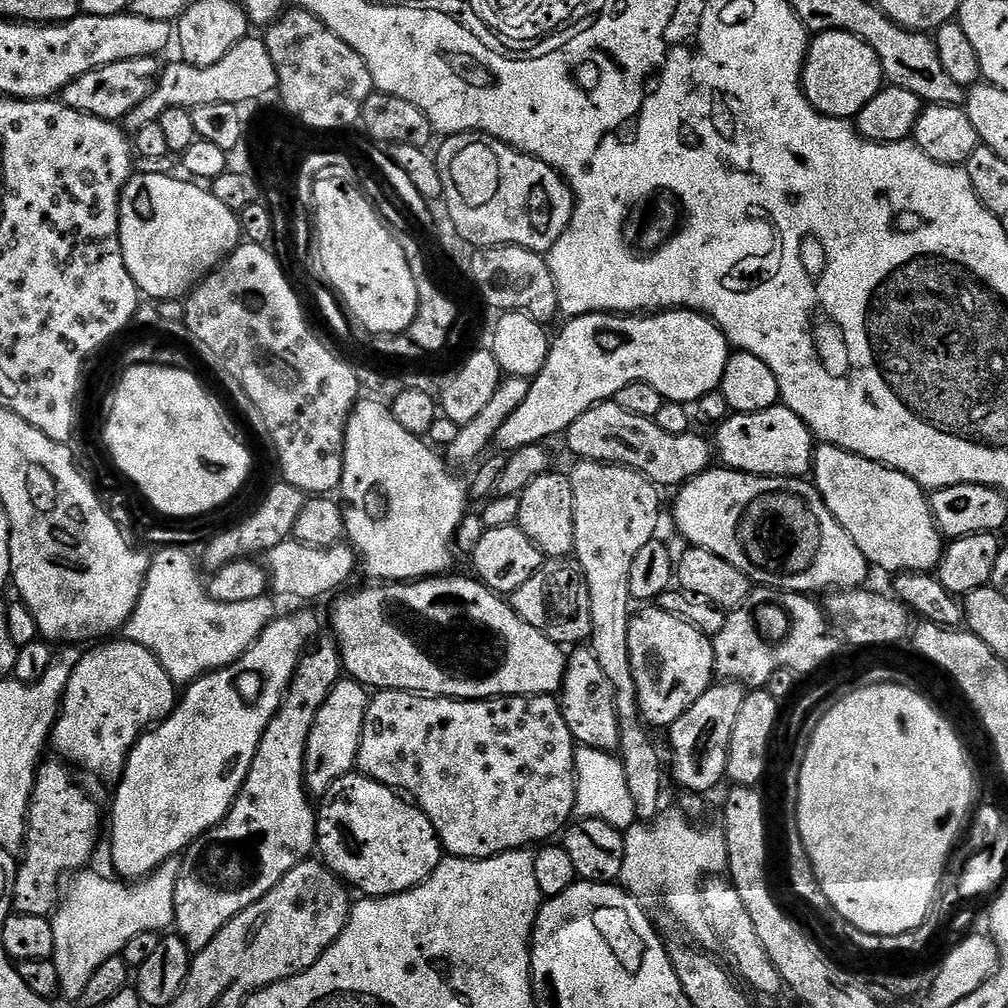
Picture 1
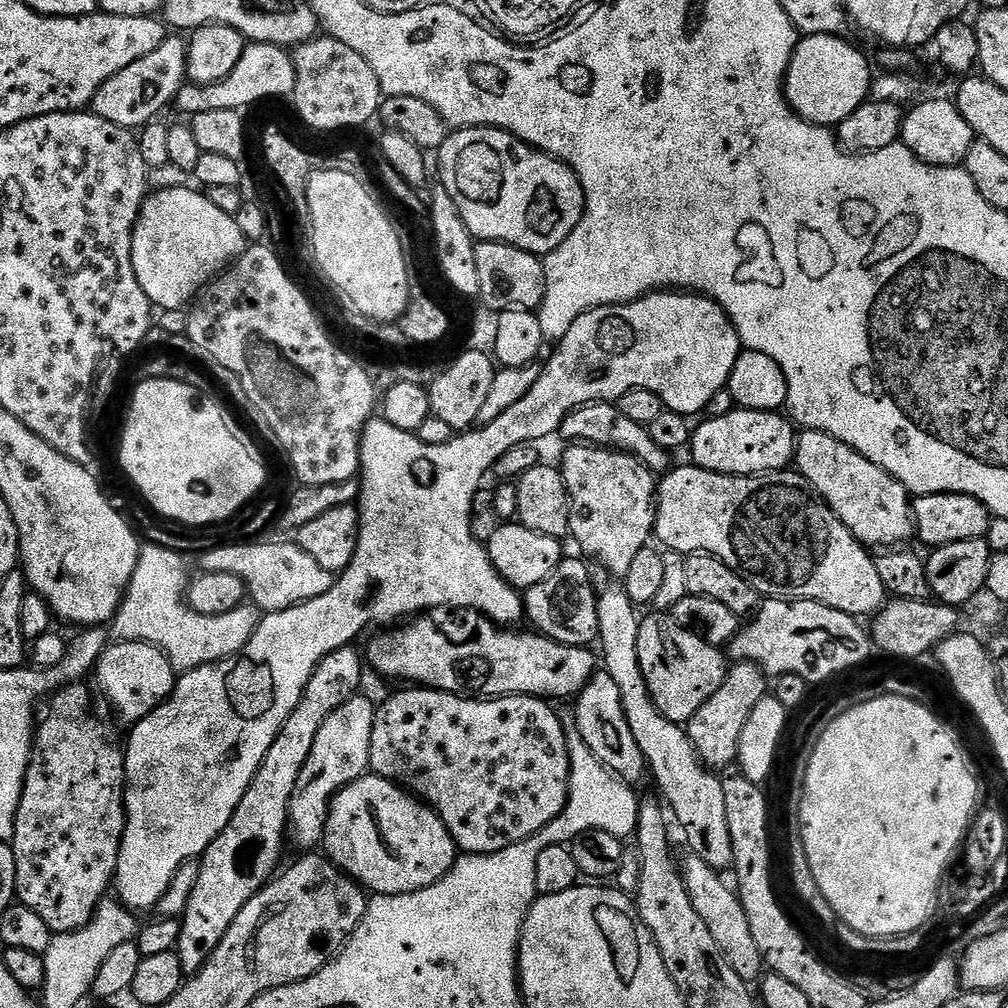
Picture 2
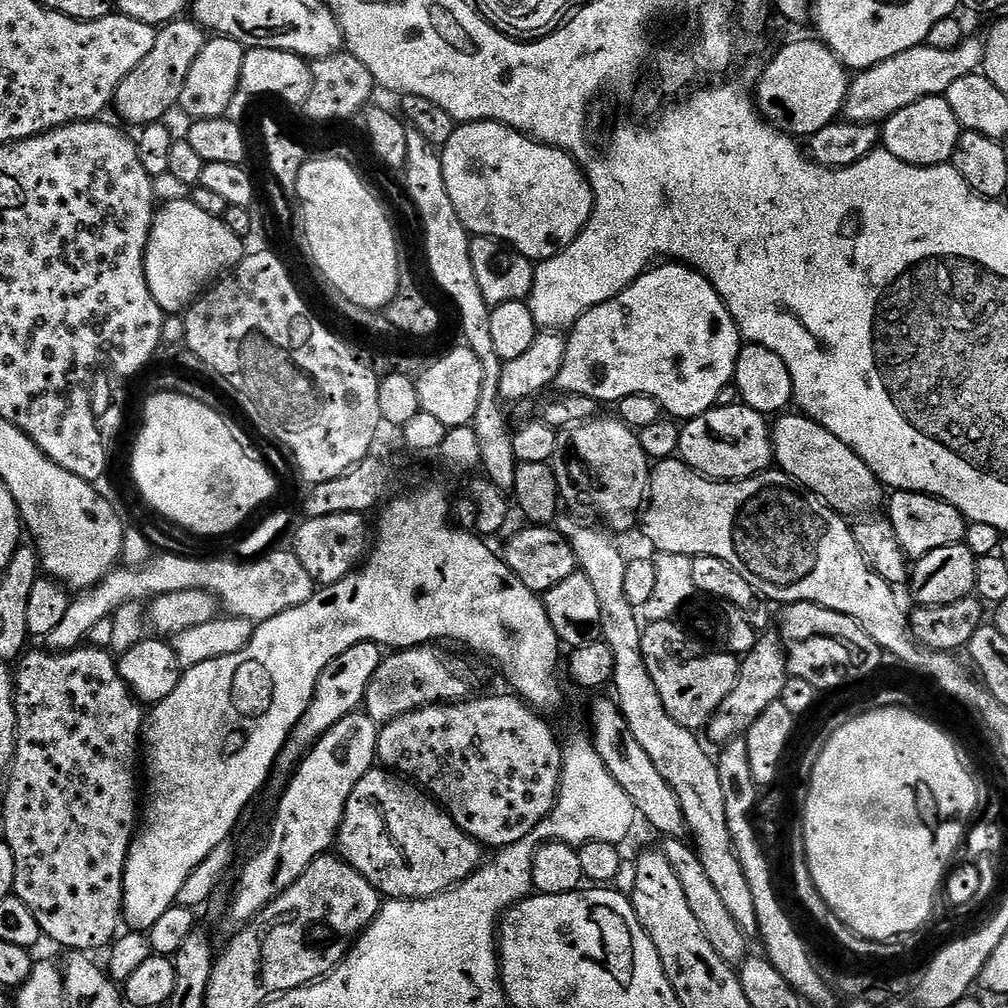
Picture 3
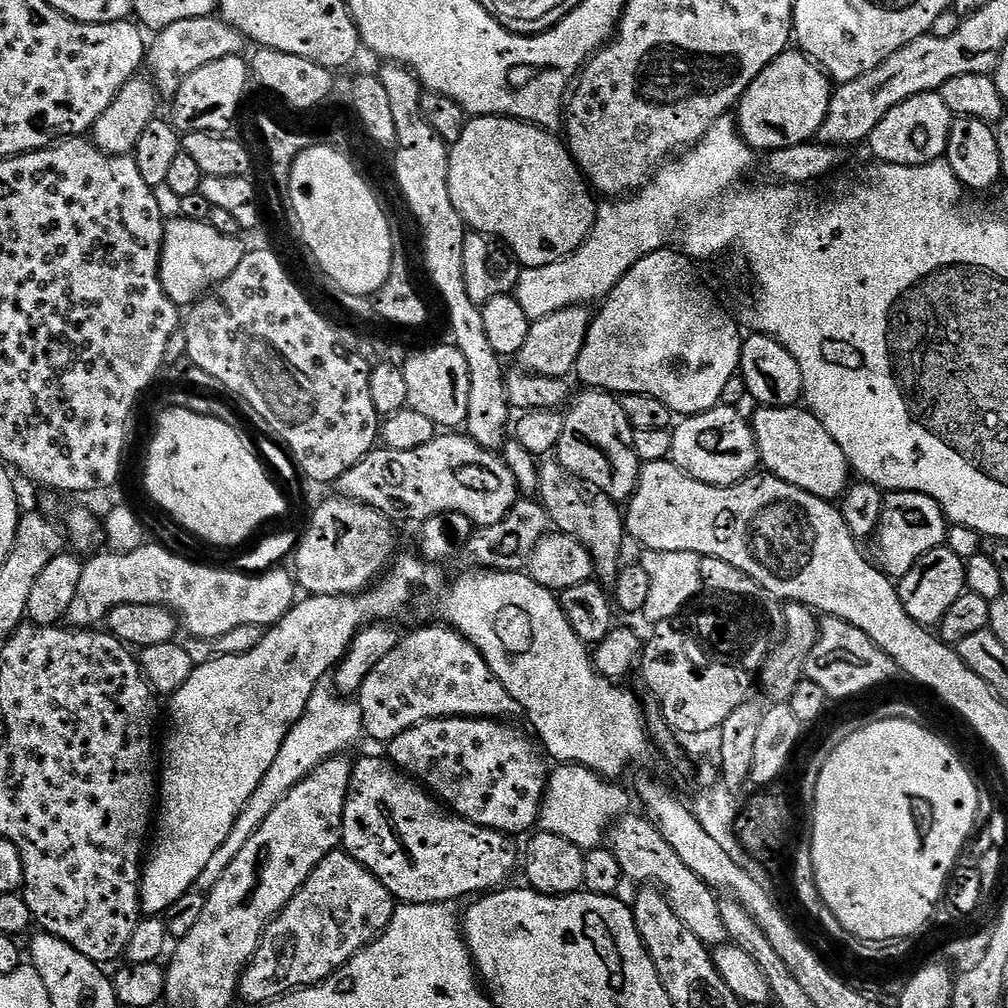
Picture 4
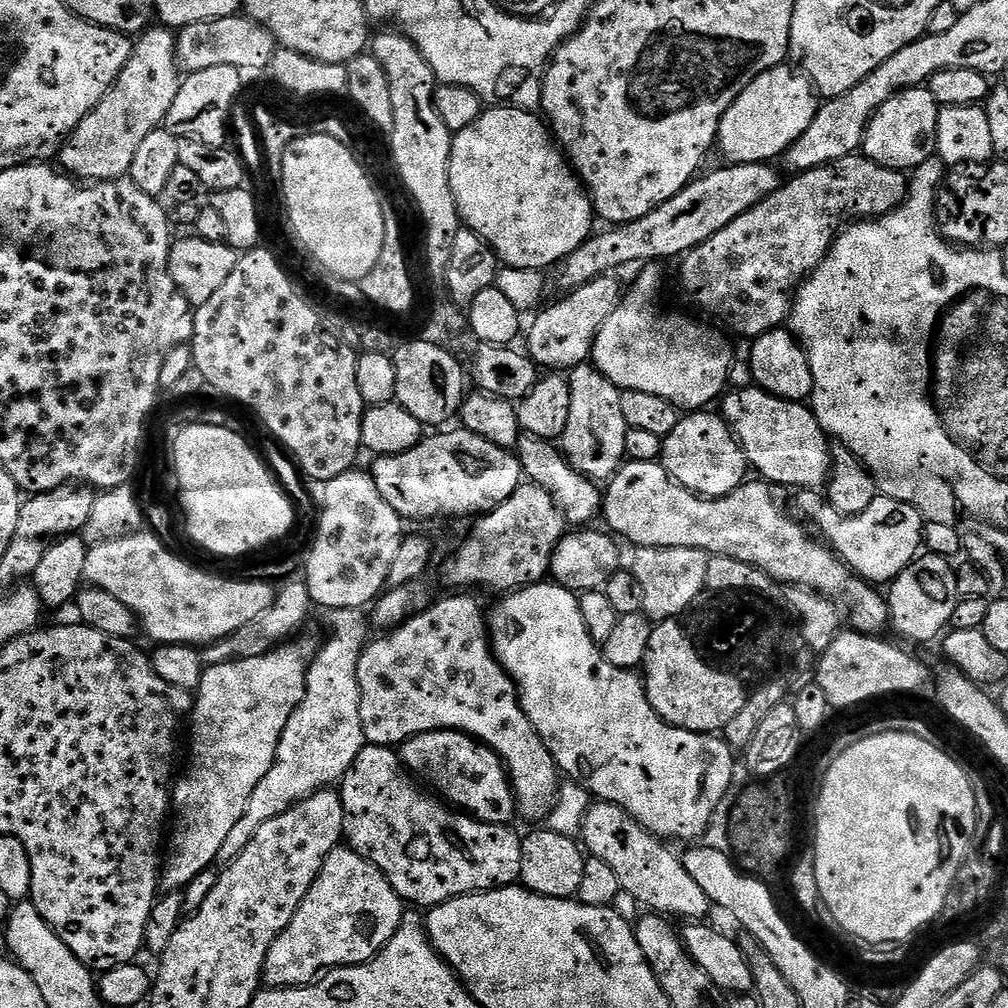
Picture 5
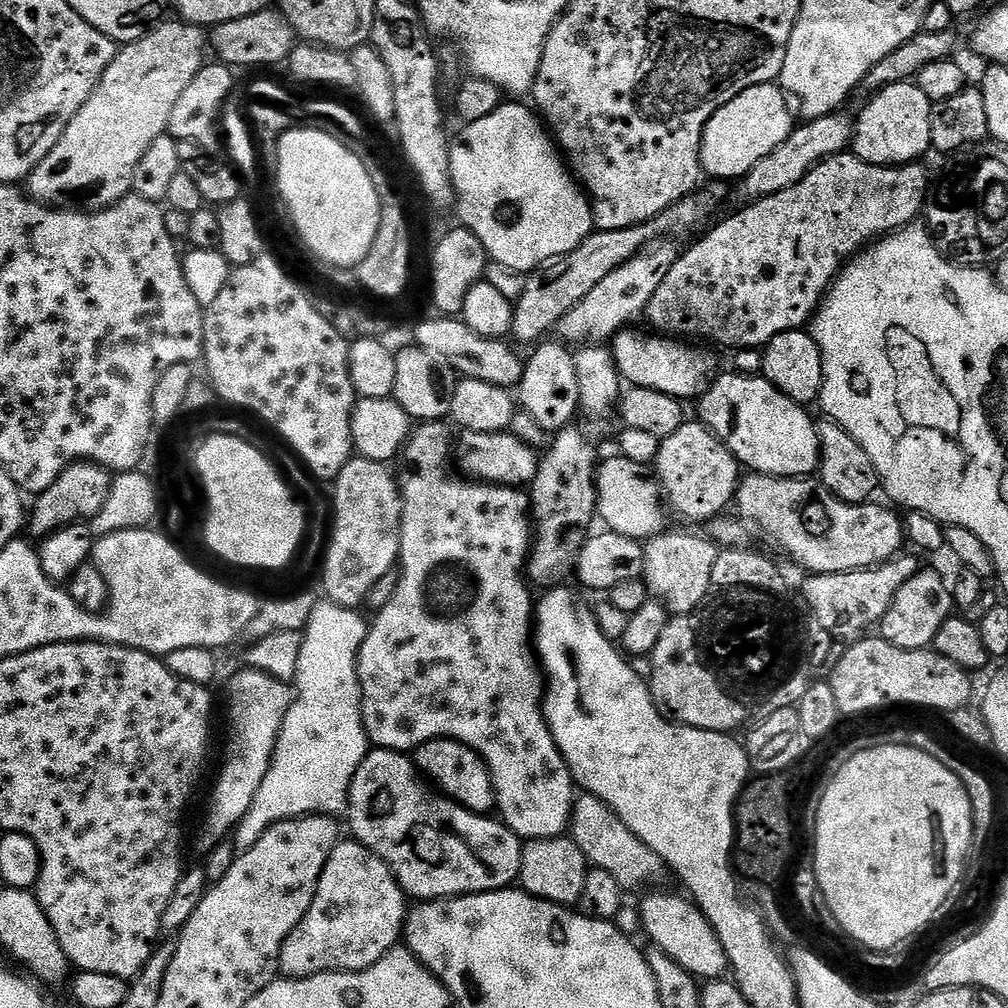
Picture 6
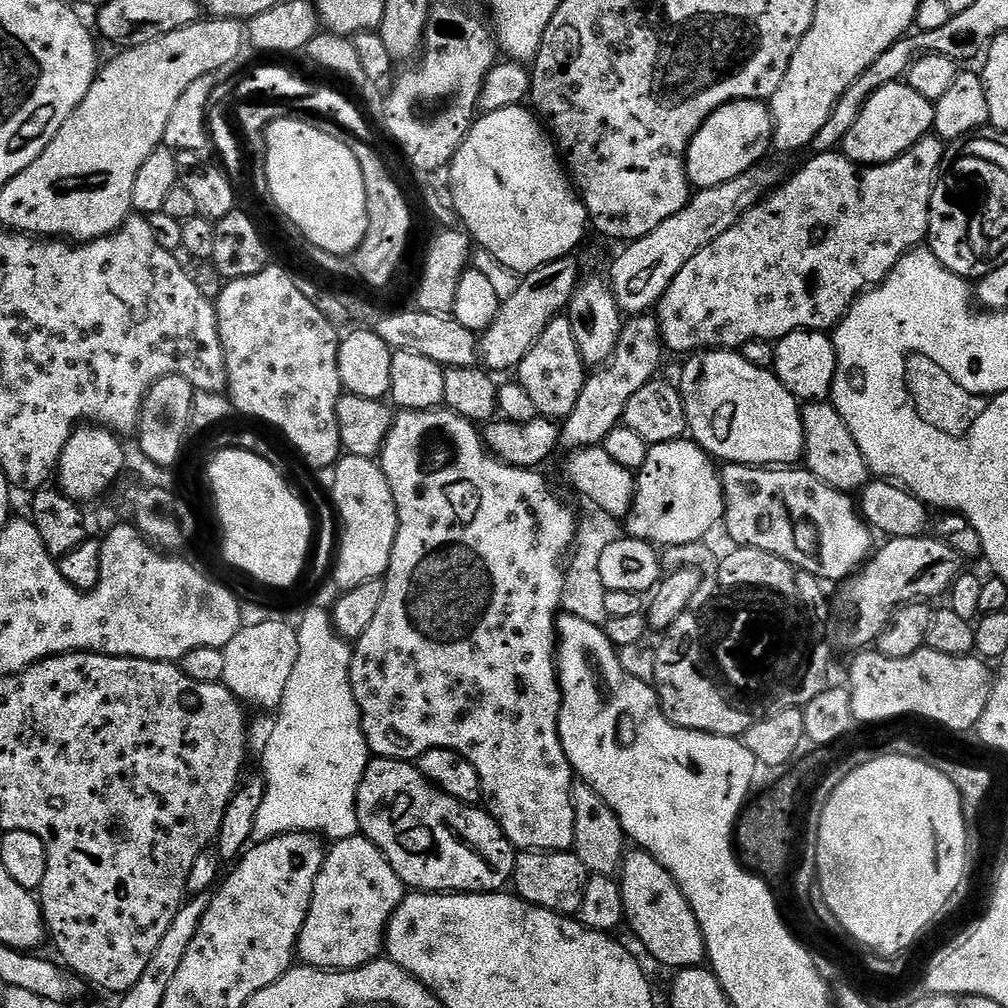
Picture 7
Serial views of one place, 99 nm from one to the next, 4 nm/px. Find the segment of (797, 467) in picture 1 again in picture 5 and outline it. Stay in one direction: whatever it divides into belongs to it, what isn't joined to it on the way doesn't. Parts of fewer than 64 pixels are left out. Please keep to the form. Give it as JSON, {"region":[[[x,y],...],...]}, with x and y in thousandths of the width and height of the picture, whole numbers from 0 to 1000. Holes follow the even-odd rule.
{"region":[[[687,407],[676,412],[673,423],[664,433],[658,434],[659,446],[657,449],[657,459],[659,465],[667,471],[667,475],[678,484],[683,484],[691,492],[709,494],[724,490],[735,480],[739,479],[744,468],[744,461],[738,443],[735,442],[730,432],[727,431],[725,423],[719,419],[717,412],[706,410],[706,407]]]}

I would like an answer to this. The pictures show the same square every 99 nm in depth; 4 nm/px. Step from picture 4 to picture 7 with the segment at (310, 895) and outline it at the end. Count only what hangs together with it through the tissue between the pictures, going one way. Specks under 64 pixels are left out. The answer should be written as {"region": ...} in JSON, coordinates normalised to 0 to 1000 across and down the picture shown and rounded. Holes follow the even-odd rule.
{"region":[[[359,827],[342,833],[332,834],[324,842],[321,858],[312,875],[312,887],[308,895],[308,907],[304,907],[304,915],[298,924],[294,936],[294,946],[299,957],[315,960],[318,964],[346,964],[352,960],[363,958],[369,952],[378,951],[383,940],[385,916],[395,903],[403,888],[403,879],[391,867],[391,859]]]}

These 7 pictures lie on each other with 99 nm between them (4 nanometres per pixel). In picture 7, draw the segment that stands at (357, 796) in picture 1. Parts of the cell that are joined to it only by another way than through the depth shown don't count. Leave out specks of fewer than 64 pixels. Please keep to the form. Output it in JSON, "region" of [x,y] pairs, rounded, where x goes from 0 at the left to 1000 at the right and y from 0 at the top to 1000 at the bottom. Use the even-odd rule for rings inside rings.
{"region":[[[366,753],[365,763],[355,780],[357,825],[391,859],[391,867],[406,882],[434,887],[495,885],[505,880],[512,858],[513,842],[502,831],[496,816],[479,801],[459,798],[437,785],[421,771],[412,757],[403,754]]]}

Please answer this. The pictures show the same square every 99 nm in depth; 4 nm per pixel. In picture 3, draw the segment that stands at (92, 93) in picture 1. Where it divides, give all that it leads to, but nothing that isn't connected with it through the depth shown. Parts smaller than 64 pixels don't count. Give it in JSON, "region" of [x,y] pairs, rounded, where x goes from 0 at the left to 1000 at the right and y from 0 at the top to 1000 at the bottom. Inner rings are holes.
{"region":[[[189,18],[170,20],[168,24],[162,25],[155,33],[153,50],[149,50],[149,54],[145,54],[145,58],[141,58],[141,62],[133,65],[125,77],[121,77],[115,90],[113,111],[115,107],[116,113],[125,122],[134,125],[160,122],[164,118],[163,114],[178,104],[185,73],[188,73],[192,58],[200,54],[203,39],[203,29]]]}

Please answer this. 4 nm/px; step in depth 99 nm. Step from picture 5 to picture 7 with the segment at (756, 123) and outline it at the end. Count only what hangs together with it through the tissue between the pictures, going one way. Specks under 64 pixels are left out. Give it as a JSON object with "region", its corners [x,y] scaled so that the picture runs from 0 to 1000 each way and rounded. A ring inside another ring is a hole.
{"region":[[[726,99],[717,103],[714,108],[688,133],[683,146],[683,182],[688,188],[716,185],[716,181],[724,181],[724,177],[732,177],[740,169],[750,166],[764,151],[766,142],[766,108],[756,99]]]}

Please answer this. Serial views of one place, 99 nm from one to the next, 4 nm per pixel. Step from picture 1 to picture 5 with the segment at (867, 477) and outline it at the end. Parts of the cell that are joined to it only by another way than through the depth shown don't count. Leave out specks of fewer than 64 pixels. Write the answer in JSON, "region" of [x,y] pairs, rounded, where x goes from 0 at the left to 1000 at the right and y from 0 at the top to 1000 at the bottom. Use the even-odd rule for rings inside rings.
{"region":[[[749,383],[736,387],[735,389],[726,387],[717,394],[716,402],[718,401],[718,406],[716,406],[716,412],[720,420],[726,425],[727,431],[730,432],[731,437],[733,437],[735,442],[738,443],[738,449],[742,455],[743,461],[747,465],[750,464],[755,473],[761,479],[767,482],[775,482],[774,480],[783,480],[784,483],[790,484],[789,486],[813,486],[820,481],[822,471],[825,466],[825,444],[823,443],[822,434],[819,432],[816,423],[812,419],[812,415],[807,411],[805,404],[798,399],[787,399],[784,397],[777,397],[771,393],[764,393],[762,390],[757,389],[754,385]]]}

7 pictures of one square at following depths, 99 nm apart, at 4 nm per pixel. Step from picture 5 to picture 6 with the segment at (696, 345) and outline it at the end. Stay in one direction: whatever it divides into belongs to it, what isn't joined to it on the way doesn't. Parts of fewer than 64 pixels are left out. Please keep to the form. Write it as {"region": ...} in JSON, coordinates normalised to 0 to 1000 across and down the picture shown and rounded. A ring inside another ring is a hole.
{"region":[[[616,327],[611,330],[605,341],[607,354],[611,356],[611,365],[616,374],[624,382],[633,385],[644,385],[645,387],[657,387],[657,391],[665,391],[669,396],[676,399],[683,399],[683,396],[693,394],[698,386],[706,380],[711,372],[710,357],[702,349],[697,349],[697,344],[687,343],[690,345],[682,345],[682,340],[676,339],[671,335],[660,335],[655,331],[646,331],[647,333],[638,333],[635,329],[628,327]]]}

